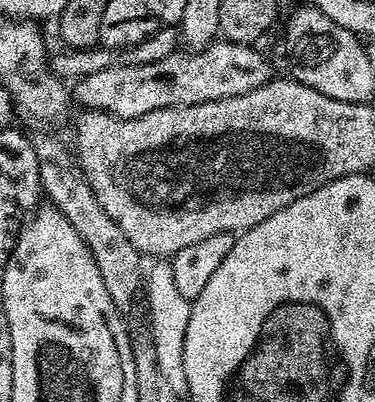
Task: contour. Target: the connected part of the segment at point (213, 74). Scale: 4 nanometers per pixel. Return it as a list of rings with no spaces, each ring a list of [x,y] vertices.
[[[215,41],[193,53],[175,53],[164,61],[152,61],[152,65],[128,65],[100,69],[88,77],[77,80],[72,95],[91,111],[106,111],[121,119],[135,119],[149,111],[165,107],[187,107],[207,103],[213,99],[236,97],[248,93],[272,78],[270,67],[259,48],[244,43]]]

